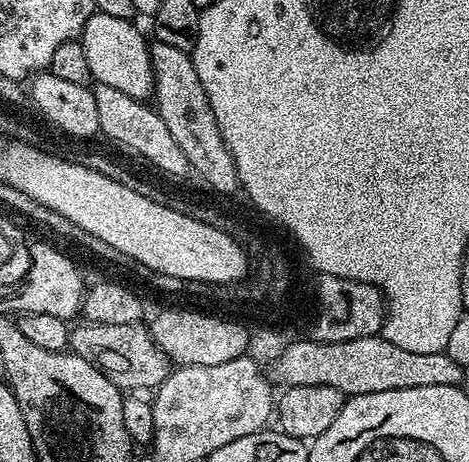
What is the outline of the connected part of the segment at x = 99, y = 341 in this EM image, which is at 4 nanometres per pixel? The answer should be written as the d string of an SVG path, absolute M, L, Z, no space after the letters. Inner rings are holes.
M81 324L69 331L69 349L84 360L88 360L97 370L105 372L123 392L153 391L167 378L172 369L170 357L154 343L154 337L145 325L132 324Z

